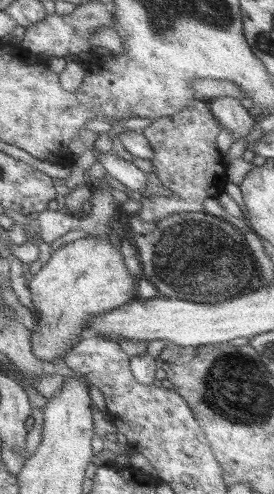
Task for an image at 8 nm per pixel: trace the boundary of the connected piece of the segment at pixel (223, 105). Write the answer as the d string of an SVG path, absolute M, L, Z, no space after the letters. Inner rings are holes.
M224 96L209 102L217 120L233 135L246 139L257 126L258 118L254 117L239 99Z

